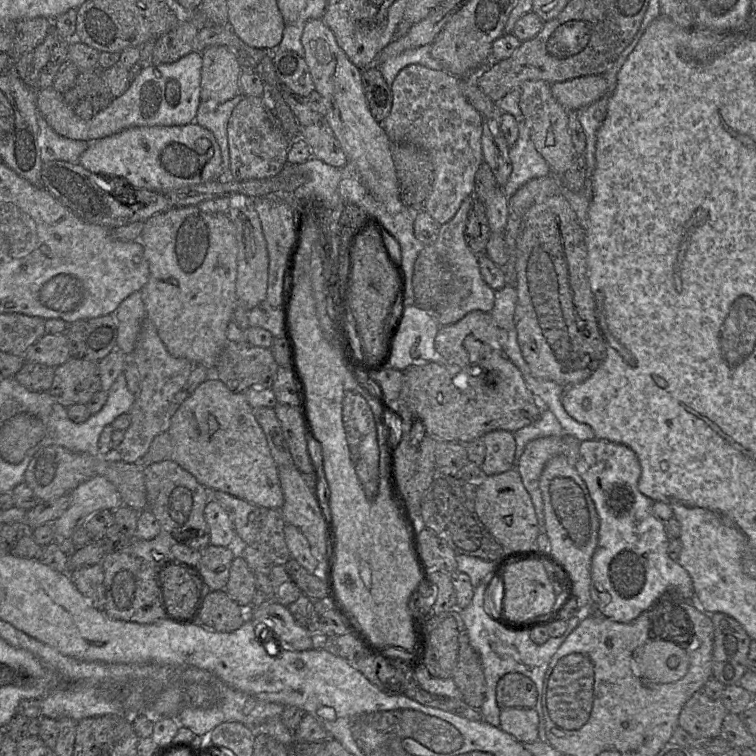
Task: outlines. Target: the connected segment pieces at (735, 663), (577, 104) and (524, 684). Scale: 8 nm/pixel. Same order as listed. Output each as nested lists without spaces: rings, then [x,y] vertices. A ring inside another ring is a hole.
[[[724,613],[710,614],[714,627],[712,677],[725,687],[738,685],[748,670],[752,639],[741,624]]]
[[[603,75],[581,76],[551,84],[552,95],[567,112],[589,106],[602,98],[606,90]]]
[[[506,673],[497,682],[496,700],[500,709],[534,708],[537,700],[536,685],[522,673]]]

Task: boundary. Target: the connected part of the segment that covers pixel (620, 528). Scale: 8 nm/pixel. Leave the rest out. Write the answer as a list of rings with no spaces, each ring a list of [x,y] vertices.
[[[605,439],[584,440],[580,442],[575,469],[586,484],[600,521],[598,544],[591,561],[590,594],[593,613],[629,623],[652,607],[664,592],[674,591],[682,598],[694,601],[694,588],[689,574],[667,554],[669,538],[665,533],[664,522],[652,513],[654,501],[638,488],[641,468],[636,454],[626,445]]]

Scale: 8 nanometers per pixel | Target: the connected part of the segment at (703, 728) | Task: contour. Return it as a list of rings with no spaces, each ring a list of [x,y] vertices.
[[[700,689],[683,706],[678,726],[695,740],[716,738],[721,735],[722,723],[728,713],[721,699],[711,699]]]

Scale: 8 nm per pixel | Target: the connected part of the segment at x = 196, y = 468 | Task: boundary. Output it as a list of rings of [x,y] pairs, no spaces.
[[[214,375],[200,383],[169,419],[172,459],[209,491],[221,491],[250,504],[280,510],[283,491],[266,436],[243,392],[231,391]]]

